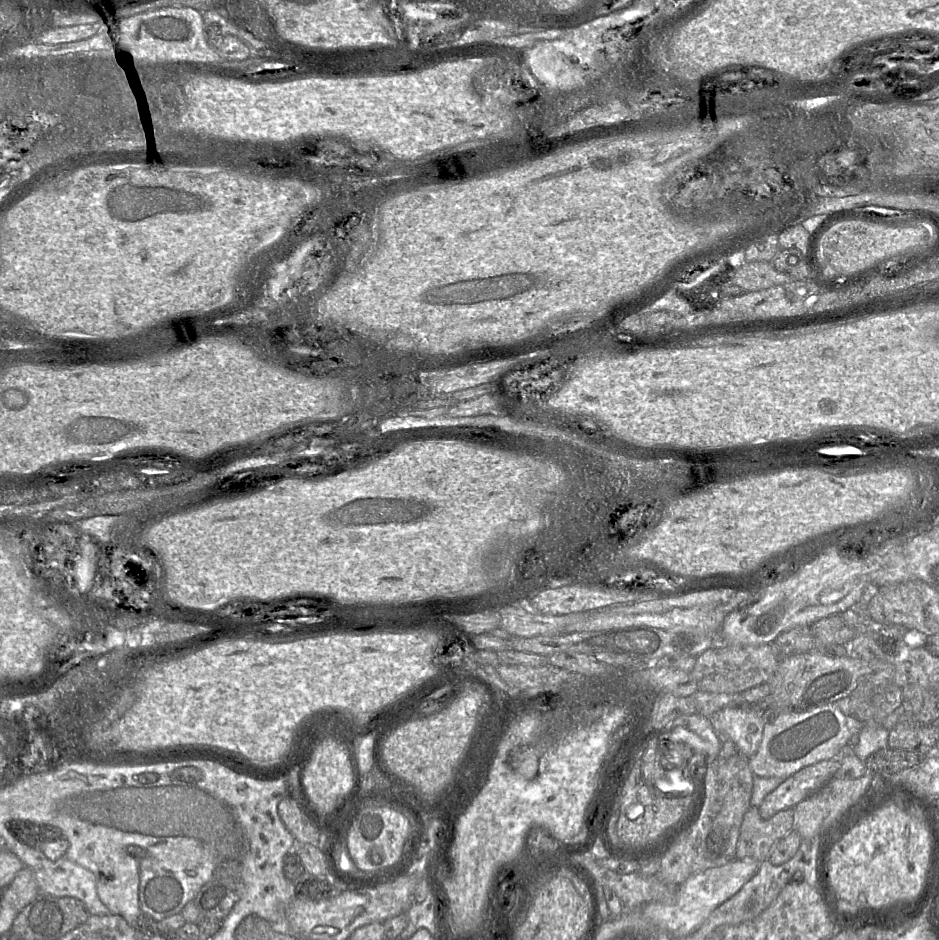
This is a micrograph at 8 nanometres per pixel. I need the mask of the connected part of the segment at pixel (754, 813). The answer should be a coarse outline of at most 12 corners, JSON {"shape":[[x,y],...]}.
{"shape":[[751,805],[736,859],[762,862],[794,828],[794,808],[769,819]]}

